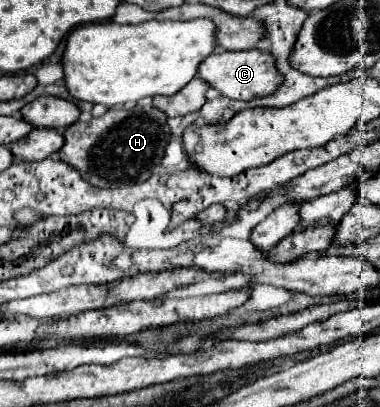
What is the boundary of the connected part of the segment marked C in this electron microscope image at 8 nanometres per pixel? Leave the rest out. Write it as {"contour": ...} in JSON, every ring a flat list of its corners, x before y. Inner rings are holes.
{"contour":[[246,49,246,51,224,51,224,53,212,53,204,63,200,63,198,75,220,95,228,99,242,99,250,101,256,97,266,97,276,91,282,77,274,67,274,57,268,51,258,49]]}

